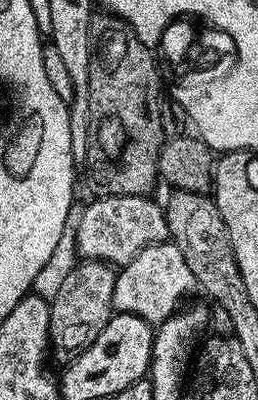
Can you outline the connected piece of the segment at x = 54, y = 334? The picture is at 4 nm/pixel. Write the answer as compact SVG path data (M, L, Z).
M100 259L77 262L76 267L70 270L61 292L50 303L48 341L53 356L56 354L63 361L77 359L92 344L94 337L106 329L114 314L112 298L117 274L113 264L104 263Z

